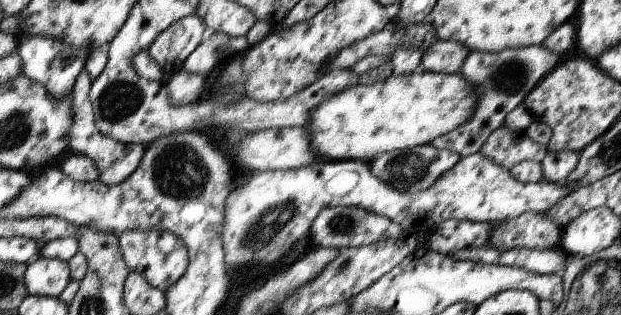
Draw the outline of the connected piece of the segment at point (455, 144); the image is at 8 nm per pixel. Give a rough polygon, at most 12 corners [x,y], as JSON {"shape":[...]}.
{"shape":[[544,45],[469,51],[459,73],[474,116],[435,138],[480,152],[507,114],[564,58]]}

